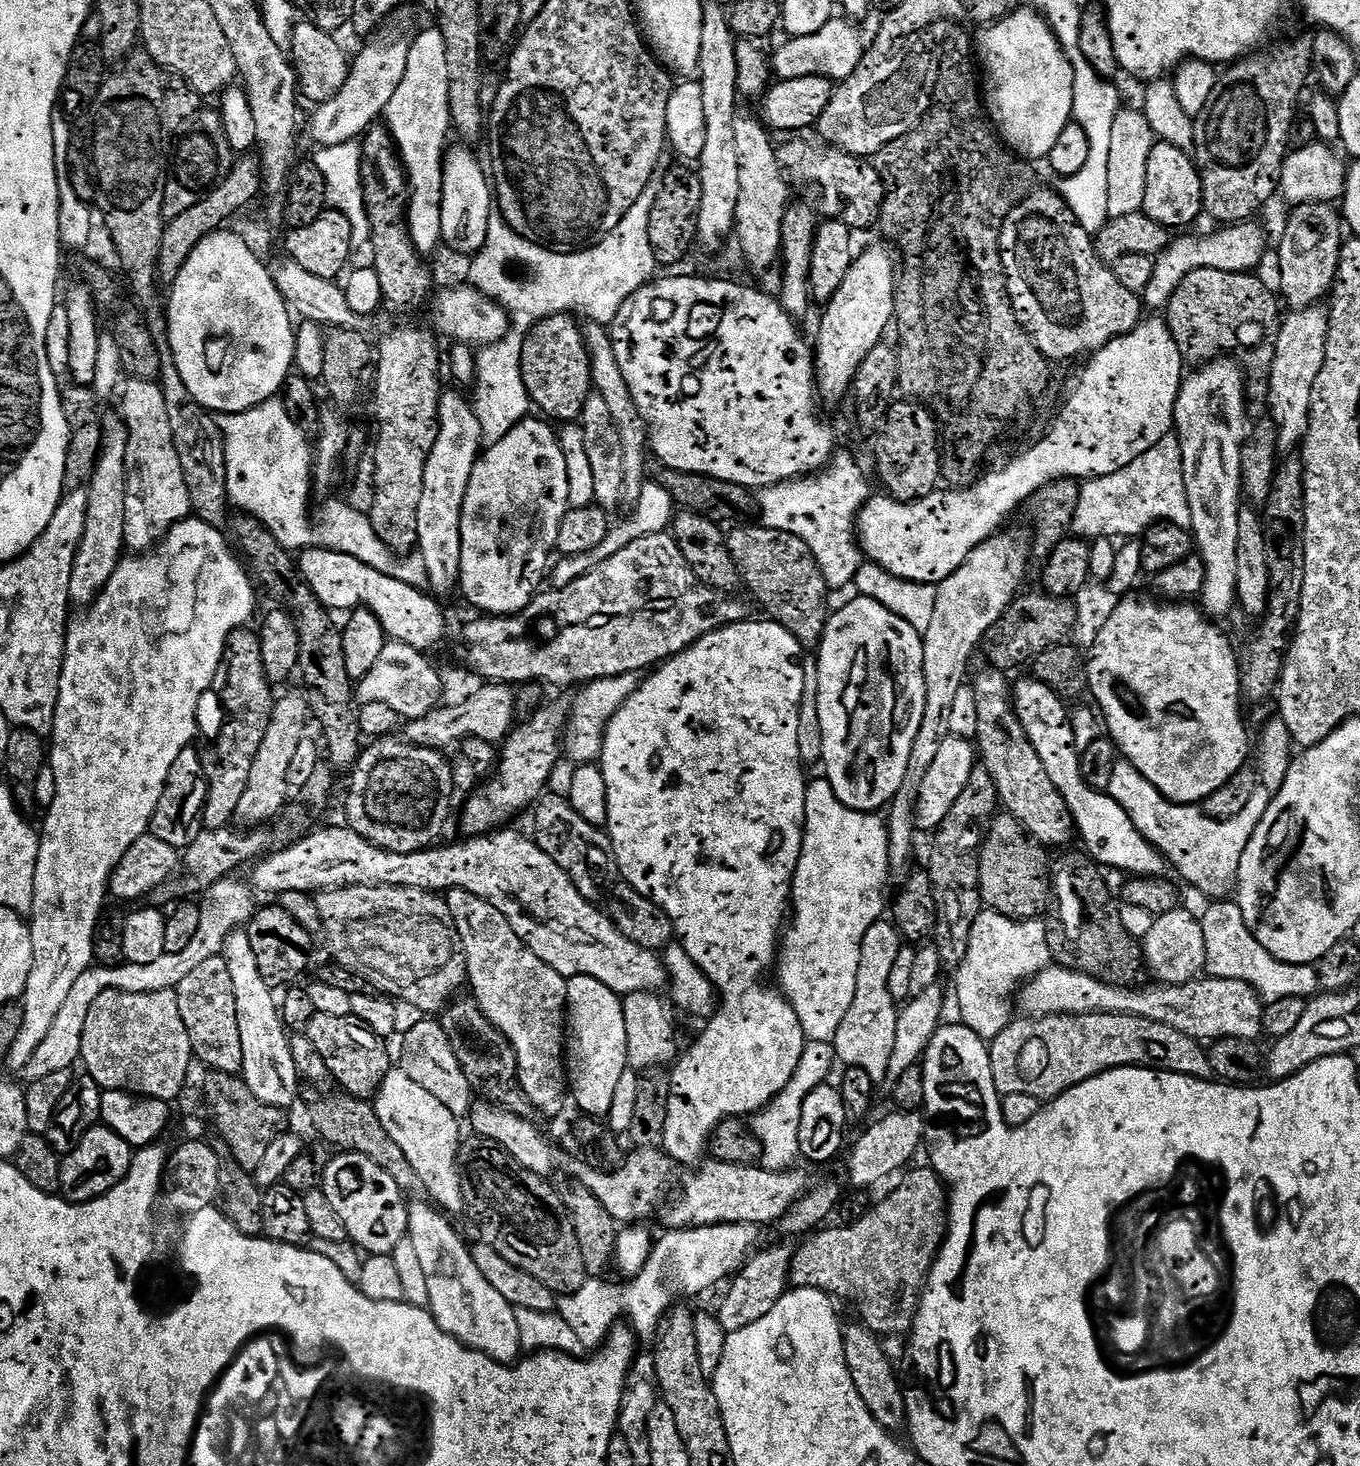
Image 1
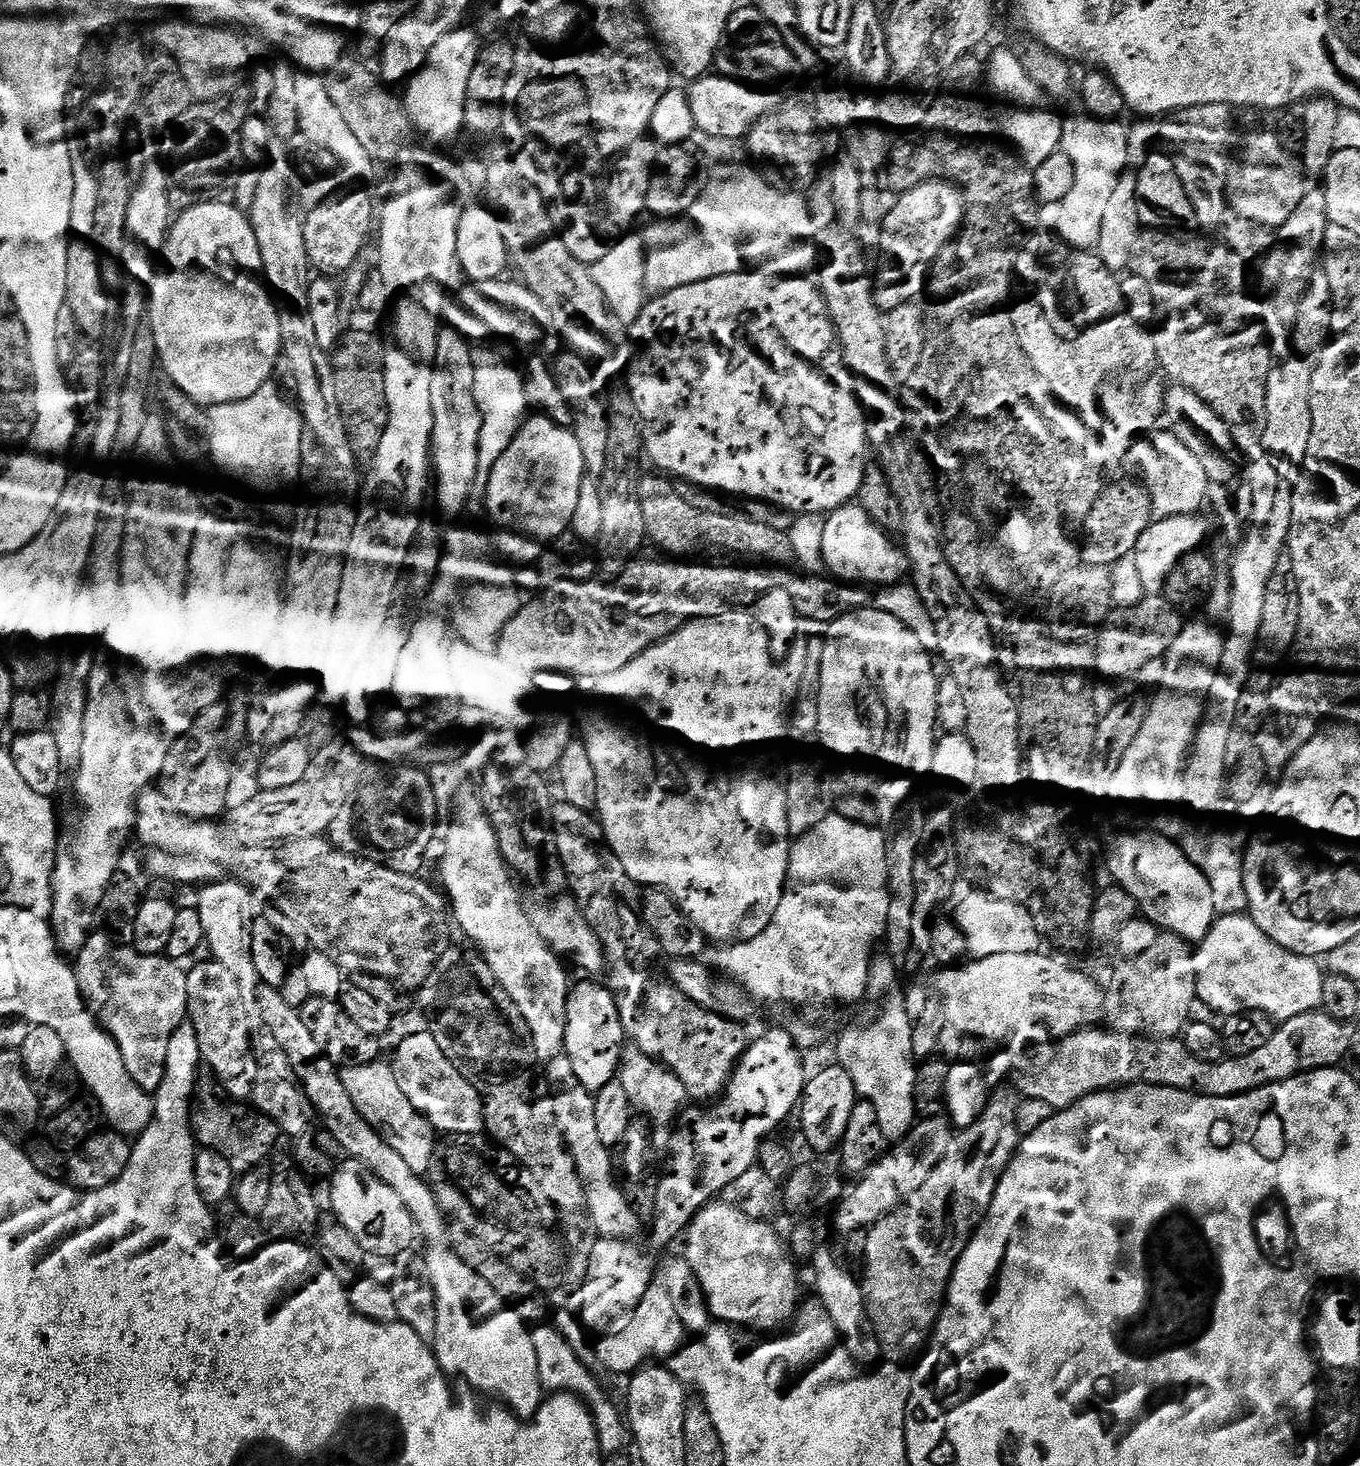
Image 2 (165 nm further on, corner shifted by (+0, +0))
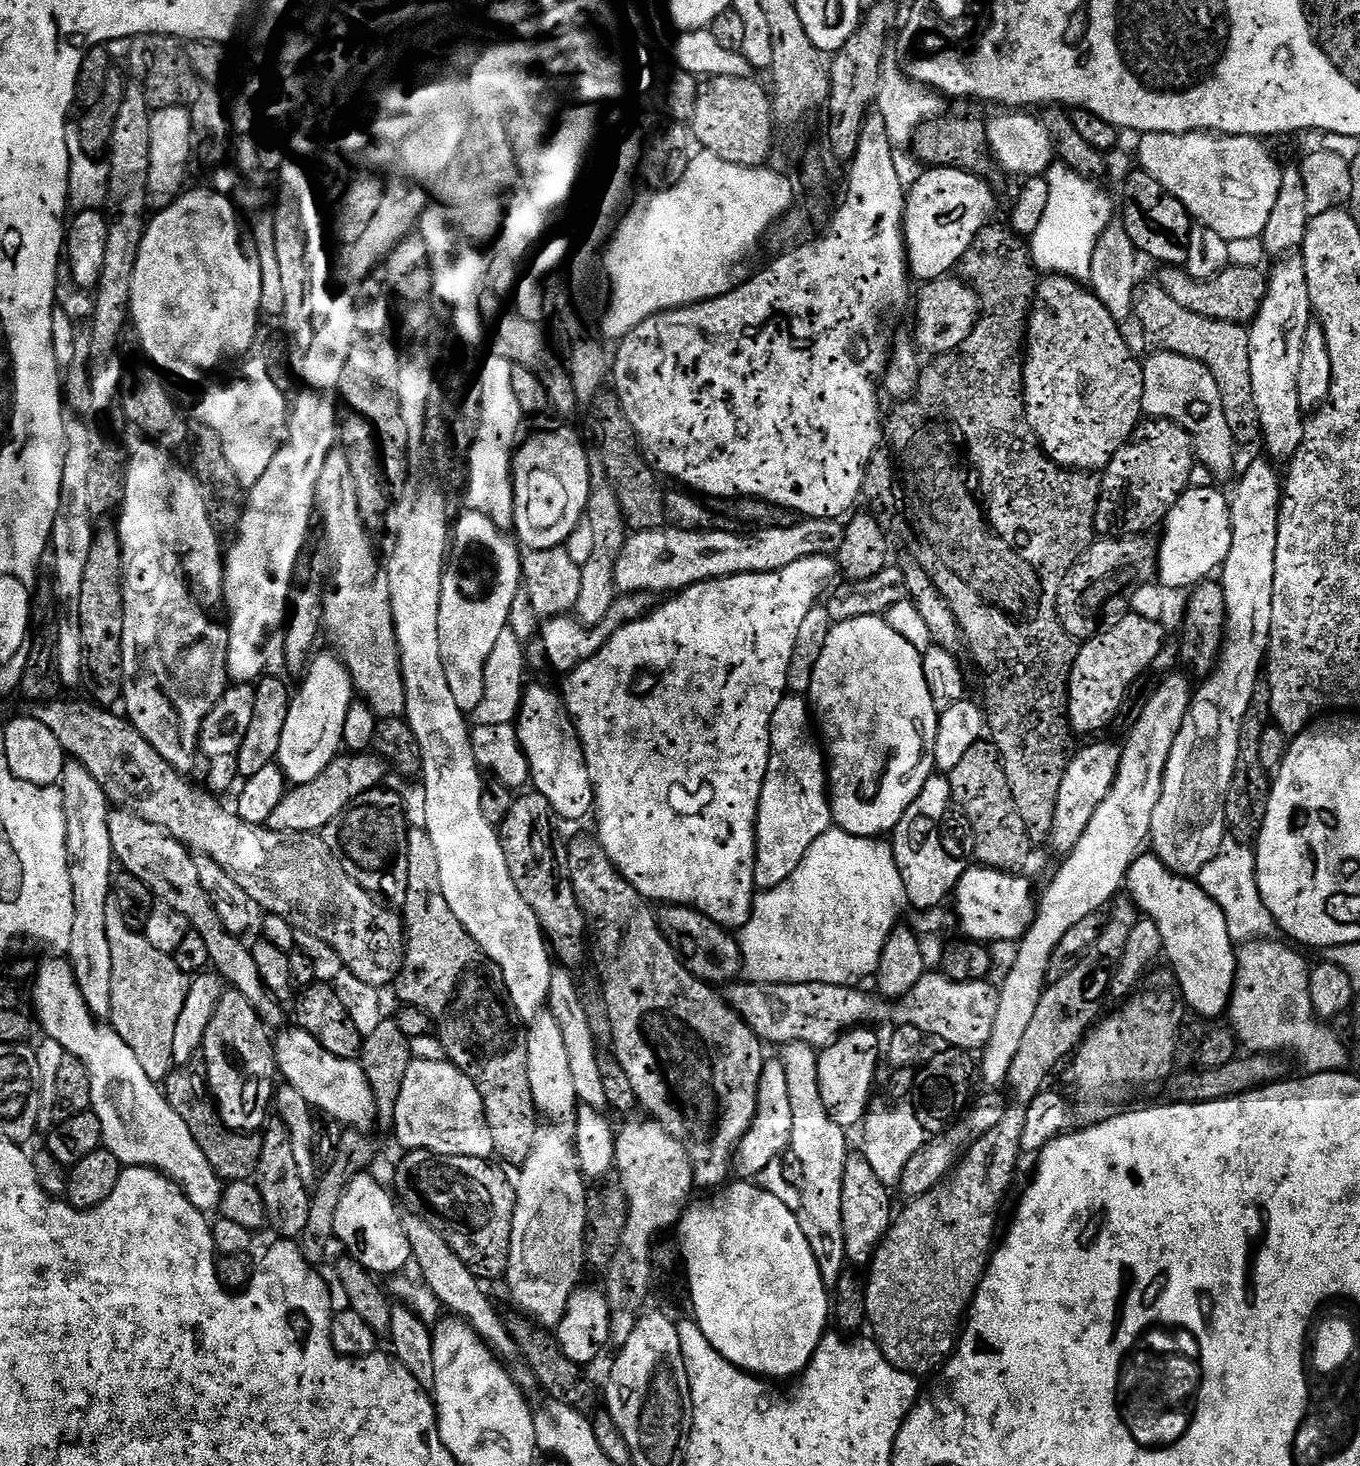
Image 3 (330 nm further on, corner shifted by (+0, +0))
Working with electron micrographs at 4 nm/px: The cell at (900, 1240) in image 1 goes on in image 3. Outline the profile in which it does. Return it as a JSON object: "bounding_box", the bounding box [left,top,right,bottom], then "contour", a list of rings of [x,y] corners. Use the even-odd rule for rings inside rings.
{"bounding_box":[866,899,1138,1378],"contour":[[[1117,899],[1107,913],[1104,929],[1101,930],[1096,943],[1065,971],[1062,978],[1051,981],[1045,987],[1038,1002],[1038,1010],[1034,1010],[1034,1018],[1030,1018],[1030,1026],[1026,1026],[1026,1035],[1022,1038],[1022,1046],[1015,1055],[1006,1081],[1007,1087],[1012,1087],[1013,1098],[1020,1104],[1014,1105],[1013,1108],[1007,1107],[1002,1122],[977,1140],[967,1151],[963,1160],[968,1157],[953,1174],[949,1184],[941,1183],[924,1196],[913,1199],[908,1204],[909,1208],[901,1216],[899,1213],[895,1217],[892,1229],[888,1231],[888,1235],[884,1237],[884,1241],[872,1257],[872,1273],[868,1272],[866,1276],[867,1323],[870,1326],[872,1324],[871,1335],[893,1368],[909,1372],[917,1378],[925,1378],[924,1376],[928,1375],[931,1377],[939,1373],[956,1351],[962,1335],[962,1321],[971,1309],[972,1299],[980,1288],[980,1280],[984,1277],[984,1271],[988,1269],[988,1262],[994,1251],[994,1241],[997,1239],[996,1219],[1000,1216],[1000,1207],[1003,1206],[1004,1199],[1016,1180],[1016,1167],[1020,1164],[1020,1156],[1022,1157],[1020,1143],[1022,1130],[1026,1126],[1028,1105],[1047,1085],[1044,1083],[1047,1082],[1048,1075],[1067,1056],[1069,1059],[1075,1053],[1093,1025],[1101,1019],[1105,1011],[1104,999],[1107,1001],[1110,996],[1112,975],[1120,964],[1122,950],[1126,950],[1126,941],[1130,939],[1137,919],[1138,909],[1132,900]]]}

